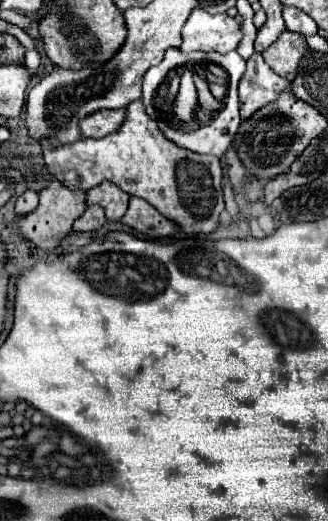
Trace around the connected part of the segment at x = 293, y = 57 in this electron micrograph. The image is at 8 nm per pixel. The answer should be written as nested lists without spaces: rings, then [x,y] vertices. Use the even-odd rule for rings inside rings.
[[[283,31],[281,37],[269,49],[263,51],[263,59],[275,73],[293,81],[293,77],[297,77],[297,69],[305,53],[309,53],[305,37],[299,33]]]

